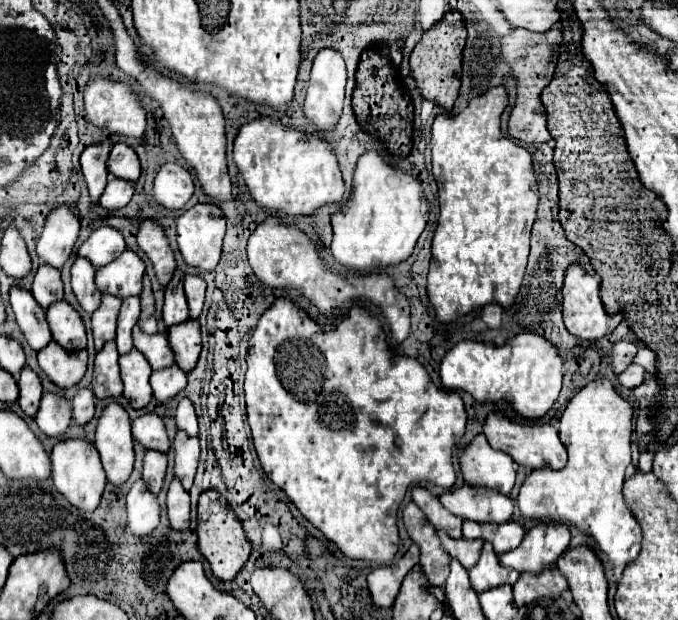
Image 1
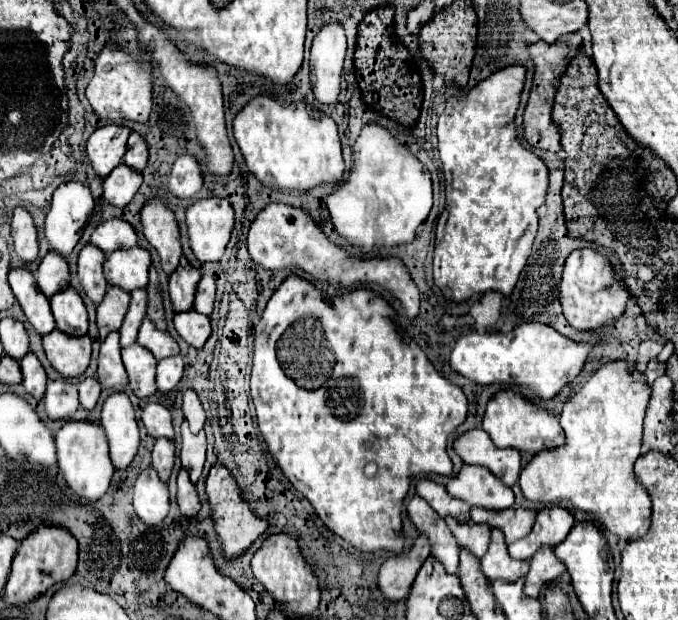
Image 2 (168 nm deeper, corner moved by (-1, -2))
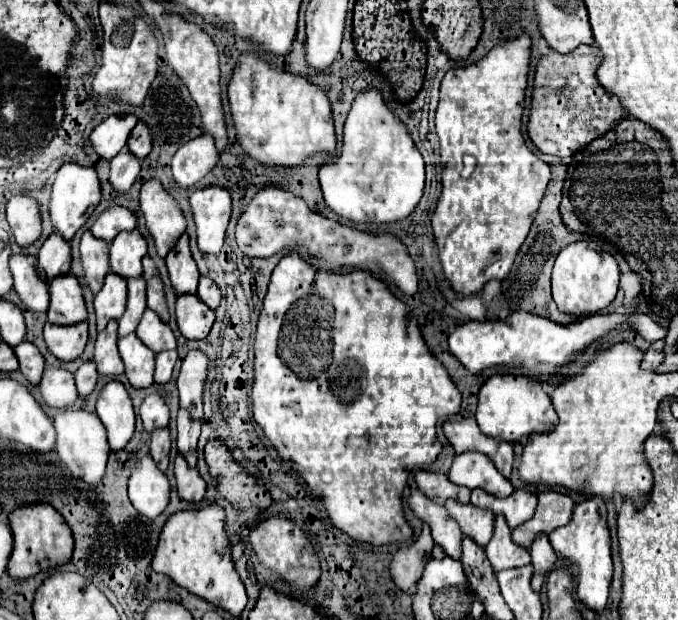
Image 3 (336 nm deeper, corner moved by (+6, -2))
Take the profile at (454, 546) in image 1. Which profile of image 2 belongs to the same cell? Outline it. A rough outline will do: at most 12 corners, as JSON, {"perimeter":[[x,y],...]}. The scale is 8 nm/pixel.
{"perimeter":[[457,523],[447,527],[459,547],[481,559],[489,547],[487,525]]}

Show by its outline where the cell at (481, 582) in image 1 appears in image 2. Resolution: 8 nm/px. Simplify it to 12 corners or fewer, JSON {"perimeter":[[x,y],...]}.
{"perimeter":[[493,529],[481,559],[489,581],[517,581],[529,561],[511,559],[503,533]]}

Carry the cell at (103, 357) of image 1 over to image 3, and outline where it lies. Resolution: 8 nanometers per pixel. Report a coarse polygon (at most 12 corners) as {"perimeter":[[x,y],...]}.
{"perimeter":[[118,321],[98,333],[94,361],[102,375],[122,375]]}

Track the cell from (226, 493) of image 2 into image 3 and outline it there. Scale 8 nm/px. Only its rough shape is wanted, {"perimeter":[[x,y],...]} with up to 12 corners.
{"perimeter":[[222,439],[204,455],[218,491],[234,507],[272,503],[266,487],[234,461]]}

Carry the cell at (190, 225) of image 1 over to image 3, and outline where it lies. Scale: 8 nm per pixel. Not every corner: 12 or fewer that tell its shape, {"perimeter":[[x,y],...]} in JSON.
{"perimeter":[[230,191],[190,195],[200,251],[220,253],[232,211]]}

